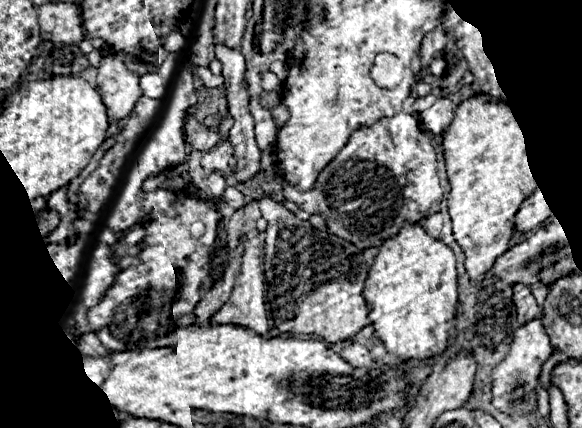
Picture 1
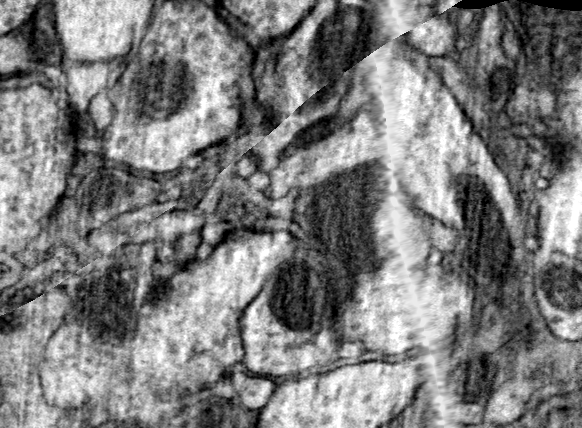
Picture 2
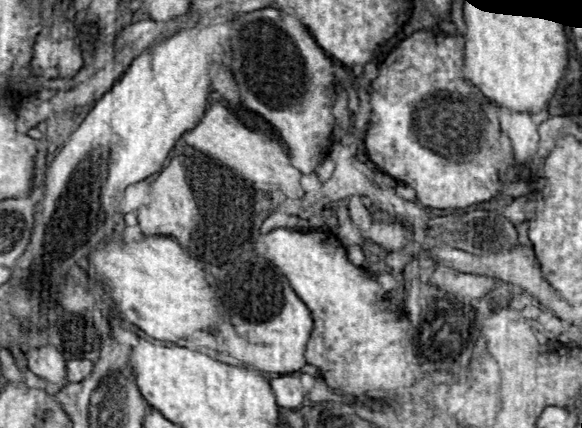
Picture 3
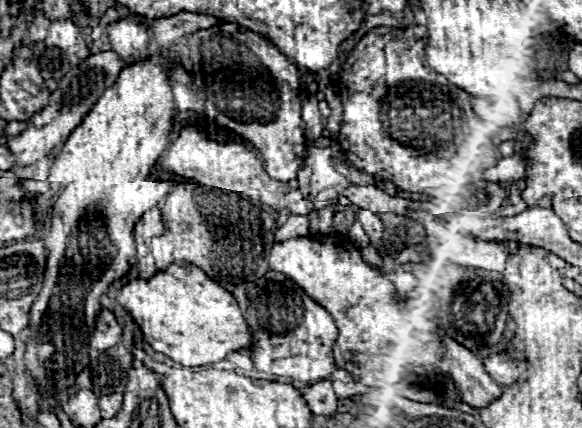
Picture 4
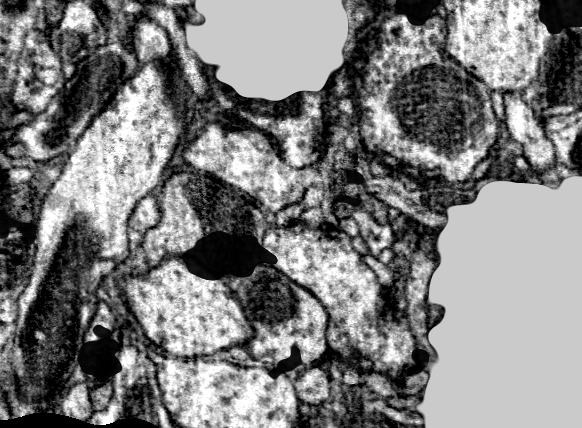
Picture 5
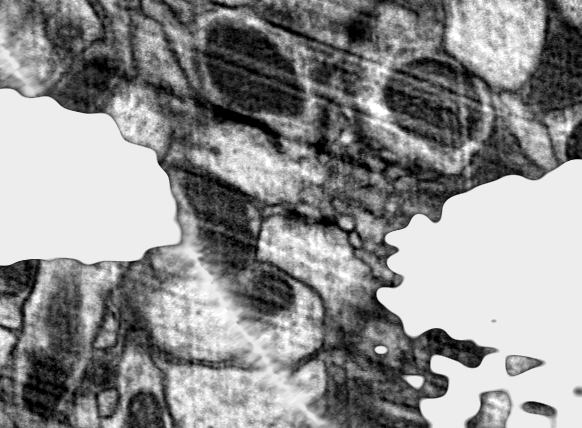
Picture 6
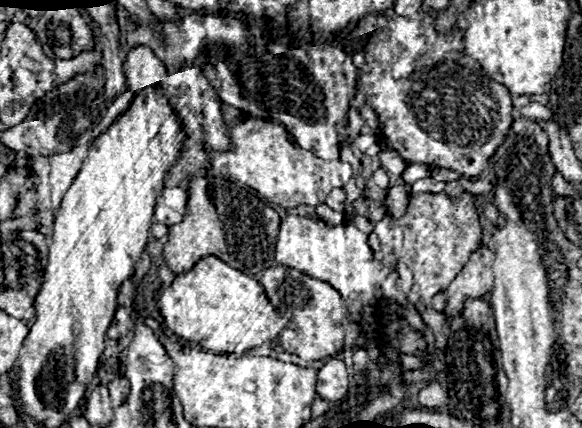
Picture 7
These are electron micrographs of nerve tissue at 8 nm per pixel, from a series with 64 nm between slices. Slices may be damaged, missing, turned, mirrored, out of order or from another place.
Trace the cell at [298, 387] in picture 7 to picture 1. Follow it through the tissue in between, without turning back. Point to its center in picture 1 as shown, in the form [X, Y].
[489, 157]

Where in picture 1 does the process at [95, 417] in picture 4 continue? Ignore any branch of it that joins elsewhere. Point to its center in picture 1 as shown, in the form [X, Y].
[513, 392]

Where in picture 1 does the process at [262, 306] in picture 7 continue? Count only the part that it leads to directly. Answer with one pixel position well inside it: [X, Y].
[410, 296]

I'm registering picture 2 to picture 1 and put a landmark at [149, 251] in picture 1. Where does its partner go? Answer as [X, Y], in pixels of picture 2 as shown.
[280, 65]

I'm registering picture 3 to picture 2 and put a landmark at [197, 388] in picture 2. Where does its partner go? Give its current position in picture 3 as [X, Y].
[345, 394]

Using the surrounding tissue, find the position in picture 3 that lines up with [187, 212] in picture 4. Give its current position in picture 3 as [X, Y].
[179, 188]

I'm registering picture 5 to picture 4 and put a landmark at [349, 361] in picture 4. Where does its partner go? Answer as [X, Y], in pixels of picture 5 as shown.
[339, 351]

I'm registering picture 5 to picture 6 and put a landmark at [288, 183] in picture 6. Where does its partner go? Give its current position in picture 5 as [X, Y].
[292, 189]

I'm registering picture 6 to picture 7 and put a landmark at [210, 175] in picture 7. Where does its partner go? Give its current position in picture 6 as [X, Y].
[191, 174]

